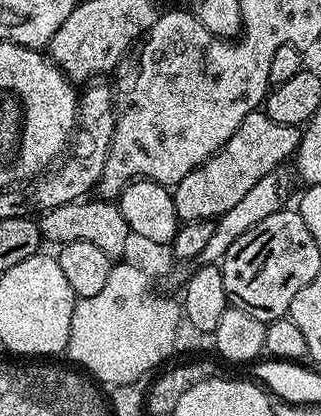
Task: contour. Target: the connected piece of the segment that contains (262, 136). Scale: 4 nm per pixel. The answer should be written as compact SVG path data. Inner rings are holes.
M258 110L247 114L239 122L239 130L218 150L210 160L204 160L187 178L183 178L172 189L178 221L190 220L216 221L224 212L231 210L235 202L240 202L247 195L247 190L259 182L268 172L276 172L285 159L296 153L301 143L302 129L291 124L280 124L264 111Z

